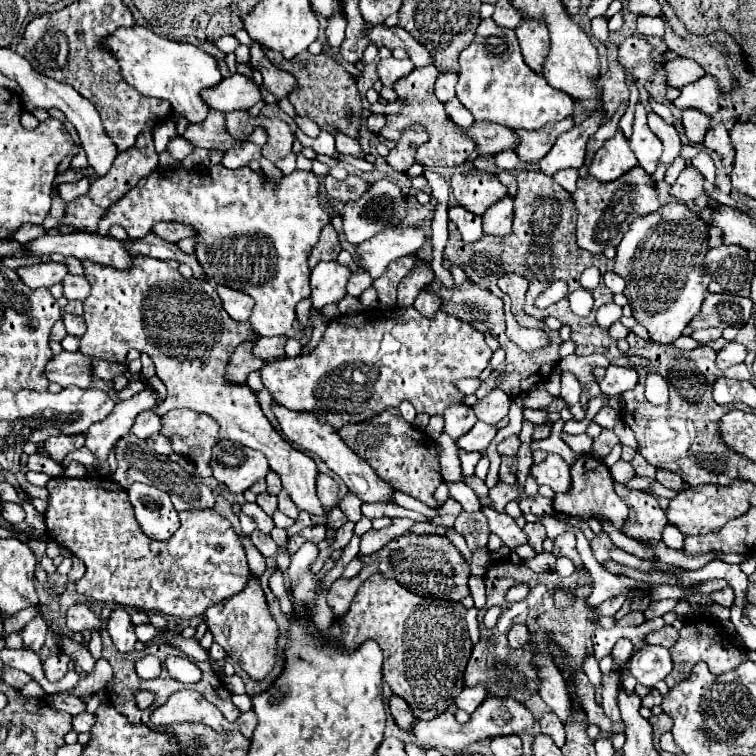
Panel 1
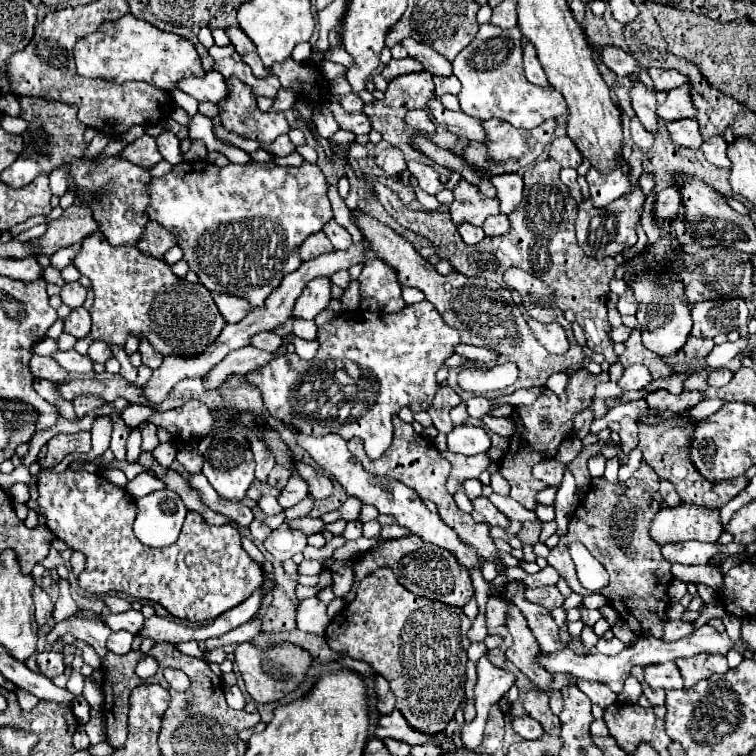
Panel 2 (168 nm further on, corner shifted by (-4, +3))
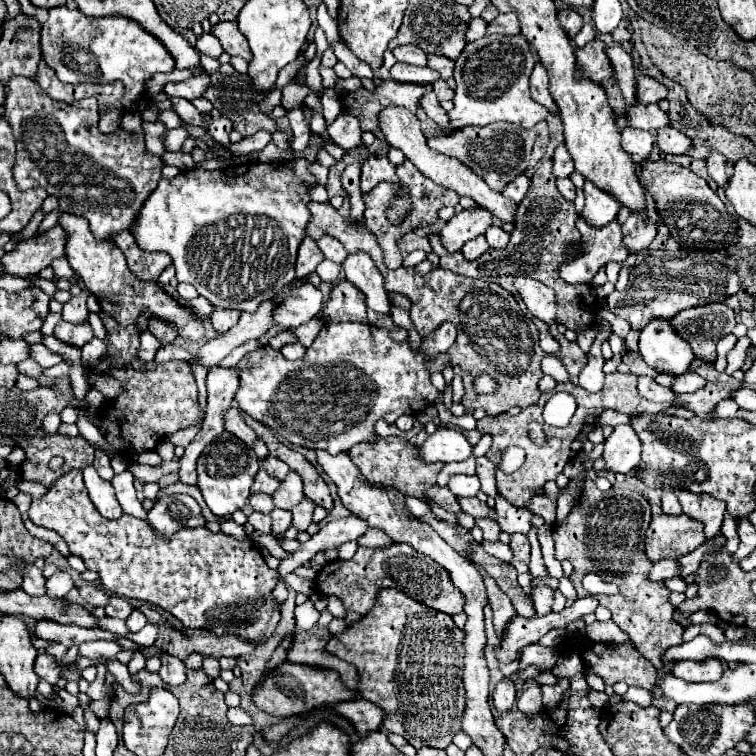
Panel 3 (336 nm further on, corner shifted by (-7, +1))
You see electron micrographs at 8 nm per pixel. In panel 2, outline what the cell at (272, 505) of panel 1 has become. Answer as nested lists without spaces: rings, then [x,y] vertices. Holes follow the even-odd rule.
[[[254,480],[252,482],[252,486],[248,488],[248,496],[250,498],[254,498],[254,500],[260,500],[262,496],[274,496],[274,498],[278,498],[280,496],[280,490],[278,488],[272,488],[268,482],[260,482],[260,480]]]

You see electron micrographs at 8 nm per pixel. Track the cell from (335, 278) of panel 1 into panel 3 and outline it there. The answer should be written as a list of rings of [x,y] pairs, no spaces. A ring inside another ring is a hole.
[[[311,284],[293,288],[273,310],[273,322],[279,328],[297,328],[321,312],[323,294]]]

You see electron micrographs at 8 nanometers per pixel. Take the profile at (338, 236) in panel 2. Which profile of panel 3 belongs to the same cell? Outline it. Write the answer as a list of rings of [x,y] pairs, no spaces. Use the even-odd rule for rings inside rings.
[[[331,236],[319,238],[319,240],[317,240],[317,248],[323,252],[323,256],[325,256],[327,260],[333,260],[333,262],[337,262],[337,264],[341,264],[341,262],[347,258],[345,248],[343,248],[335,238],[331,238]]]

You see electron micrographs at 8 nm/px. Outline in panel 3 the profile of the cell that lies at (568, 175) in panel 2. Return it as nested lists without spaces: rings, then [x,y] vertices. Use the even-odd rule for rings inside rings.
[[[563,178],[563,180],[557,180],[557,190],[561,192],[561,196],[569,202],[575,200],[575,184],[569,180],[569,178]]]

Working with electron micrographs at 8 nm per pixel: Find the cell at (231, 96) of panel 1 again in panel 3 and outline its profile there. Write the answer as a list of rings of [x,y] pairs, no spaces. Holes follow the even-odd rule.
[[[207,74],[191,76],[191,78],[183,80],[183,82],[169,82],[169,84],[165,84],[163,92],[167,96],[179,96],[179,98],[185,98],[185,100],[201,98],[203,92],[207,90],[207,80],[209,80]]]

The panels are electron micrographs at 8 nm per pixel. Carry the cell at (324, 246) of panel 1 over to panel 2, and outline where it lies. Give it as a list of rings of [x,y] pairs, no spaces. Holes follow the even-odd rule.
[[[320,230],[320,232],[316,232],[316,234],[312,234],[312,236],[308,236],[308,238],[304,240],[304,244],[300,246],[300,258],[302,258],[302,260],[312,260],[312,258],[316,258],[316,256],[320,256],[320,254],[324,254],[324,252],[332,252],[332,250],[334,250],[332,242],[330,242],[328,236]]]

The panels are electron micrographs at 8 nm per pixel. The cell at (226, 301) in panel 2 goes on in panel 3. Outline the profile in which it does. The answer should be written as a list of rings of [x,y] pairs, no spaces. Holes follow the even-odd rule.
[[[215,308],[215,312],[211,314],[211,322],[213,322],[213,328],[215,328],[219,334],[225,334],[229,328],[233,328],[233,326],[237,324],[239,316],[241,316],[241,312]]]

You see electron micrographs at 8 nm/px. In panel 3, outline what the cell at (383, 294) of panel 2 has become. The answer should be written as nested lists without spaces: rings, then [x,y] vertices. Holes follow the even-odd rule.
[[[341,280],[333,286],[329,300],[321,308],[321,318],[328,323],[367,323],[365,316],[365,296],[349,280]]]

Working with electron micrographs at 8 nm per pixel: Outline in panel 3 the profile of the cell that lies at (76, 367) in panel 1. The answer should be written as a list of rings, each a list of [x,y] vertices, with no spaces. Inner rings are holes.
[[[31,358],[21,360],[21,362],[17,364],[17,370],[19,370],[19,374],[25,374],[25,376],[29,376],[29,378],[39,378],[41,372],[43,372],[43,368],[41,368],[35,360],[31,360]]]

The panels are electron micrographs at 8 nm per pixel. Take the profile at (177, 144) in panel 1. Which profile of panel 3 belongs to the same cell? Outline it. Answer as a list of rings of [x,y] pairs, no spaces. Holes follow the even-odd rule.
[[[143,122],[141,128],[143,128],[147,150],[161,156],[165,152],[163,142],[161,142],[161,134],[165,132],[165,124],[163,122]]]

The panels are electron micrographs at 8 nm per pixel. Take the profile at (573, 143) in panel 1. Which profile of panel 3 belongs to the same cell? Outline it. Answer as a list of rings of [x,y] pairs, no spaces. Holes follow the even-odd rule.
[[[561,144],[555,148],[555,154],[553,154],[553,174],[555,178],[567,178],[571,172],[573,172],[573,160],[565,144]]]

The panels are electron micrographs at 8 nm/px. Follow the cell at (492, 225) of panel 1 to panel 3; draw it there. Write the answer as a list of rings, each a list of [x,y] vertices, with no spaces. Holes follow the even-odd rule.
[[[489,226],[489,230],[485,232],[485,238],[487,238],[489,246],[495,250],[501,250],[509,244],[509,234],[501,226]]]

